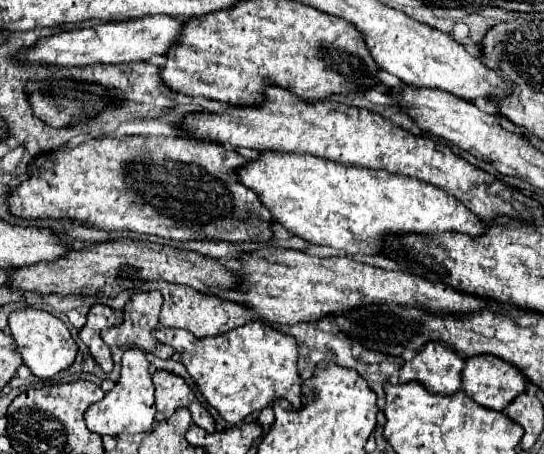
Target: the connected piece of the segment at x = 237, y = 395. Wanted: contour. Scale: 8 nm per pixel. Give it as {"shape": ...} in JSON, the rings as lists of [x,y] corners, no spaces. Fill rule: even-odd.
{"shape":[[[249,321],[225,335],[197,339],[185,329],[157,327],[153,337],[171,345],[197,383],[205,401],[229,423],[241,423],[249,415],[269,407],[275,399],[287,399],[293,407],[301,407],[301,377],[297,373],[297,343],[263,321]]]}

